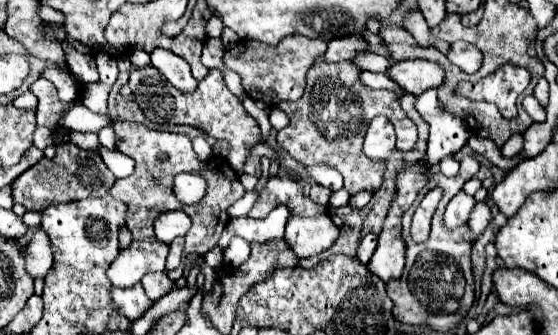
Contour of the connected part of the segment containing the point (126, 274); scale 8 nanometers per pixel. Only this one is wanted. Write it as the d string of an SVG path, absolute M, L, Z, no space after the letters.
M146 238L146 240L132 240L132 244L124 250L118 252L118 258L110 264L108 268L108 278L114 286L118 288L128 288L134 286L136 282L142 280L144 274L148 272L162 272L168 256L168 244L158 240L158 238Z

